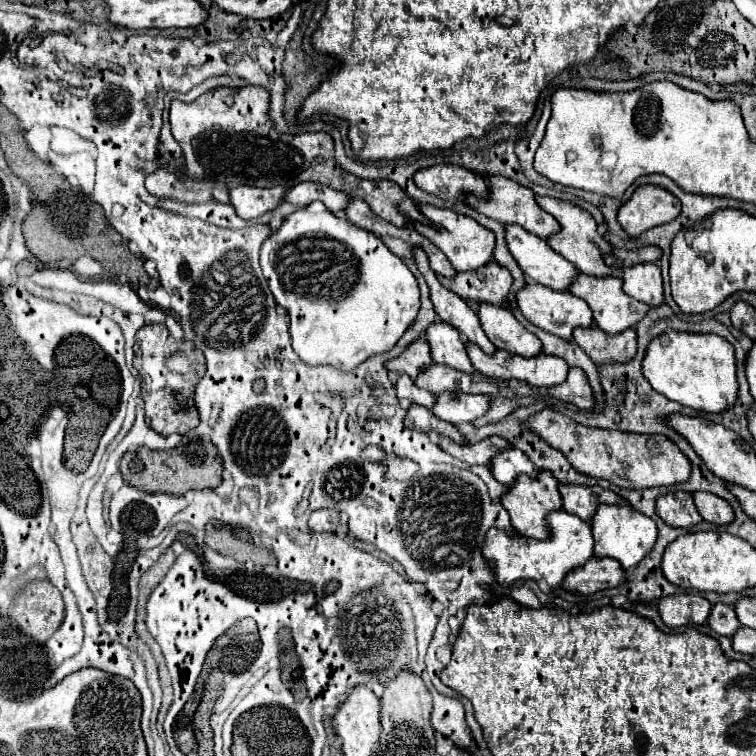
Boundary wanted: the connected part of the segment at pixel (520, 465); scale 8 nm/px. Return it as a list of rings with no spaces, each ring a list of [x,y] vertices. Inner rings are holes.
[[[511,447],[511,449],[505,449],[493,457],[491,473],[499,483],[513,485],[519,475],[527,475],[527,477],[535,479],[539,471],[531,463],[531,459],[527,459],[527,455],[523,455],[523,451]]]

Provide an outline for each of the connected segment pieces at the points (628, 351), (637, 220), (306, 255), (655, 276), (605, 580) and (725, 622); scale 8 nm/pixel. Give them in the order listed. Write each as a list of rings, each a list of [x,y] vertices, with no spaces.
[[[599,327],[575,329],[573,341],[591,357],[595,365],[607,363],[627,363],[637,353],[637,333],[635,329],[623,331],[619,335],[607,335]]]
[[[641,185],[631,199],[621,205],[617,221],[631,237],[639,237],[651,227],[673,221],[681,211],[681,203],[669,191],[657,185]]]
[[[315,201],[295,213],[291,213],[281,229],[277,233],[273,233],[261,247],[261,269],[263,275],[269,283],[269,289],[275,297],[275,301],[287,309],[289,317],[291,317],[291,339],[293,339],[293,351],[299,355],[299,359],[311,367],[317,365],[331,365],[335,369],[341,371],[353,371],[357,365],[361,365],[365,359],[369,359],[371,355],[379,355],[383,351],[391,351],[391,347],[395,347],[397,339],[403,337],[403,333],[407,331],[407,327],[411,327],[411,323],[415,323],[417,315],[419,315],[419,285],[415,275],[409,271],[409,267],[403,263],[401,257],[397,257],[395,253],[389,251],[389,247],[375,235],[371,235],[369,231],[363,231],[359,227],[355,227],[349,219],[339,219],[335,217],[331,211],[327,211],[327,207],[321,201]]]
[[[639,263],[623,269],[623,291],[649,307],[657,307],[663,303],[661,269],[655,263]]]
[[[591,557],[585,565],[581,565],[579,569],[571,571],[571,575],[565,577],[563,589],[591,595],[601,589],[619,587],[625,581],[627,581],[627,575],[625,575],[623,567],[619,567],[619,563],[615,563],[615,559]]]
[[[717,603],[717,605],[713,605],[711,615],[709,615],[709,627],[713,631],[717,631],[719,635],[733,637],[735,631],[741,627],[741,623],[739,623],[739,619],[735,615],[735,609],[731,605]]]

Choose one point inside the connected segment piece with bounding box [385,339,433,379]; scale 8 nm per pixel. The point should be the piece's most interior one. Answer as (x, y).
(417, 358)

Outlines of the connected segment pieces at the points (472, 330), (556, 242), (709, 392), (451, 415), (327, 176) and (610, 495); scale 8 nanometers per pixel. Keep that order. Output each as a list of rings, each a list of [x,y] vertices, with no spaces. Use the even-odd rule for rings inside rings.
[[[413,247],[413,253],[415,253],[415,263],[431,289],[431,301],[435,305],[435,313],[439,315],[439,319],[453,325],[469,343],[475,343],[487,355],[493,355],[497,349],[487,339],[487,335],[483,335],[483,329],[479,327],[479,317],[475,315],[475,311],[461,297],[457,297],[455,293],[451,293],[437,281],[437,275],[431,271],[427,263],[427,253],[421,251],[421,247]]]
[[[535,197],[535,199],[547,213],[551,213],[561,223],[561,231],[547,239],[547,243],[561,257],[571,261],[581,273],[587,273],[587,275],[593,275],[593,277],[607,277],[607,275],[621,277],[621,269],[613,269],[613,267],[605,265],[605,255],[609,255],[613,251],[613,247],[597,233],[597,223],[587,211],[583,211],[581,207],[567,203],[567,201],[557,201],[557,199],[549,199],[549,197]]]
[[[665,331],[649,343],[643,359],[643,375],[657,393],[695,411],[719,413],[737,403],[735,351],[733,345],[719,335]]]
[[[443,393],[437,395],[433,413],[453,425],[475,421],[489,411],[487,395],[465,395],[465,393]]]
[[[221,87],[201,95],[193,103],[171,103],[171,131],[183,149],[187,173],[195,181],[223,181],[229,187],[295,187],[303,181],[329,185],[351,197],[361,197],[375,215],[397,227],[411,221],[429,223],[417,203],[387,179],[363,181],[343,171],[333,157],[333,139],[327,133],[303,133],[297,137],[273,131],[269,121],[269,95],[261,87]]]
[[[559,485],[559,493],[561,493],[561,499],[563,499],[563,509],[565,509],[567,513],[571,513],[571,515],[577,515],[577,517],[585,519],[585,521],[589,521],[589,519],[595,515],[595,511],[597,511],[599,505],[625,505],[625,507],[629,507],[623,497],[615,495],[611,489],[603,489],[603,487],[597,487],[597,485],[595,485],[595,487]]]

